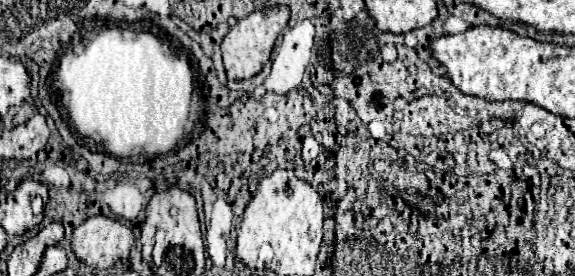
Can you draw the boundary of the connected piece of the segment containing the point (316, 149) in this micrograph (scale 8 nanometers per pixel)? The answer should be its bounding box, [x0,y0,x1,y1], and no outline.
[302,136,320,162]

